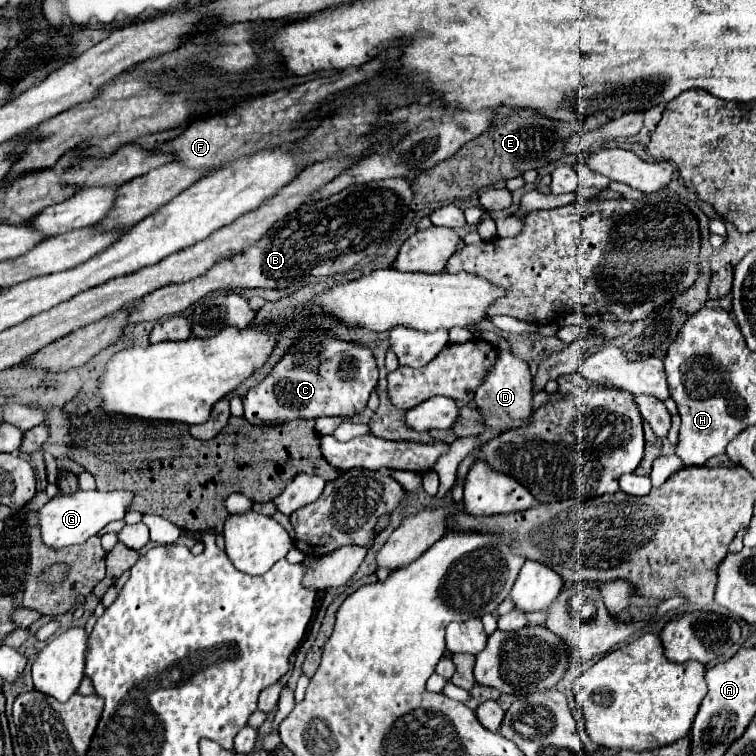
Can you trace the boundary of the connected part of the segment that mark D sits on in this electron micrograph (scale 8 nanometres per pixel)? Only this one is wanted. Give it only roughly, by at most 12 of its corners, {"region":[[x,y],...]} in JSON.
{"region":[[500,352],[476,390],[484,426],[506,432],[530,424],[532,374]]}

